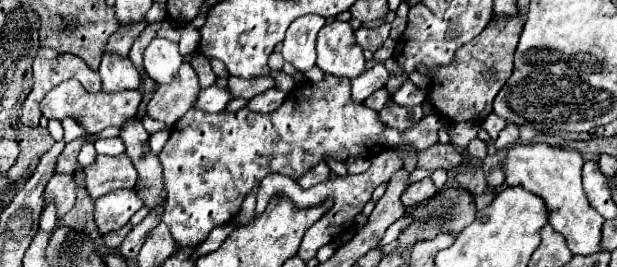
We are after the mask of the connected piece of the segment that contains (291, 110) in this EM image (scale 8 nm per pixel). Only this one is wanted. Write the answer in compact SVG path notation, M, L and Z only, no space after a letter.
M326 74L322 82L300 84L298 88L288 92L288 100L284 100L284 104L270 114L248 112L248 108L242 108L238 112L208 114L198 108L192 108L192 112L184 114L184 120L180 120L180 124L172 126L170 138L164 150L160 152L160 162L164 166L164 186L168 190L168 202L162 222L170 228L178 248L200 244L208 238L212 228L230 222L240 212L242 202L246 194L252 190L252 186L272 172L286 174L298 180L302 172L322 162L324 156L332 156L334 160L358 156L372 158L372 154L376 156L382 150L394 148L396 144L412 144L420 150L426 150L438 142L438 130L442 128L444 124L442 120L438 120L438 114L428 114L406 132L392 130L380 122L378 112L370 110L364 104L352 102L350 80L330 74Z

